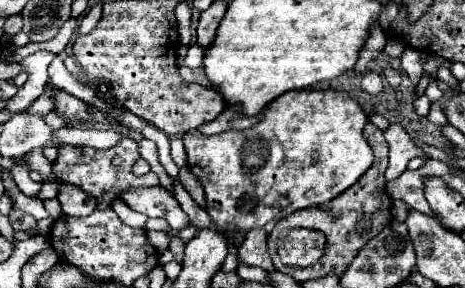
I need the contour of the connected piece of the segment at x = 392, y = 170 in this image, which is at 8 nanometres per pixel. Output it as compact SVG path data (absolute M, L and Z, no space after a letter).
M392 124L386 132L386 142L390 146L390 166L386 170L386 180L396 180L402 176L402 172L406 170L406 164L414 158L414 156L422 156L424 160L428 158L416 144L414 140L408 136L408 132L398 126Z

